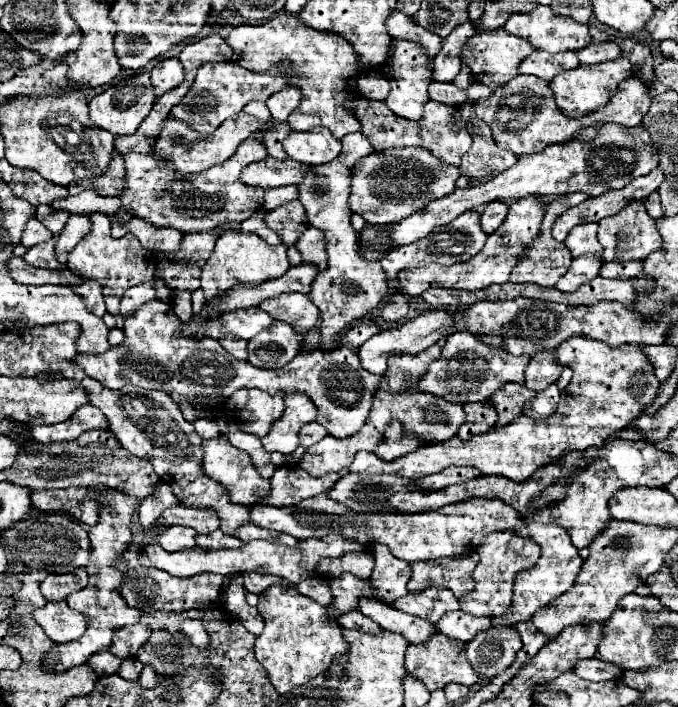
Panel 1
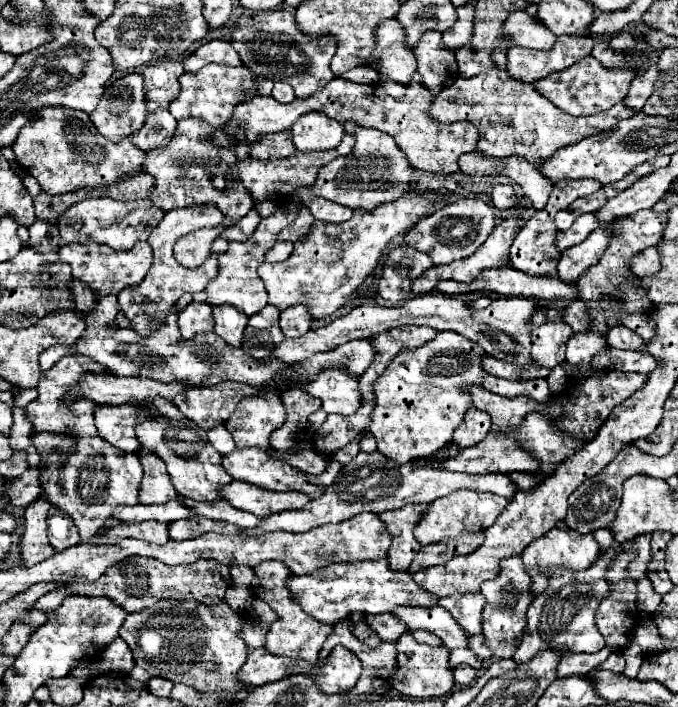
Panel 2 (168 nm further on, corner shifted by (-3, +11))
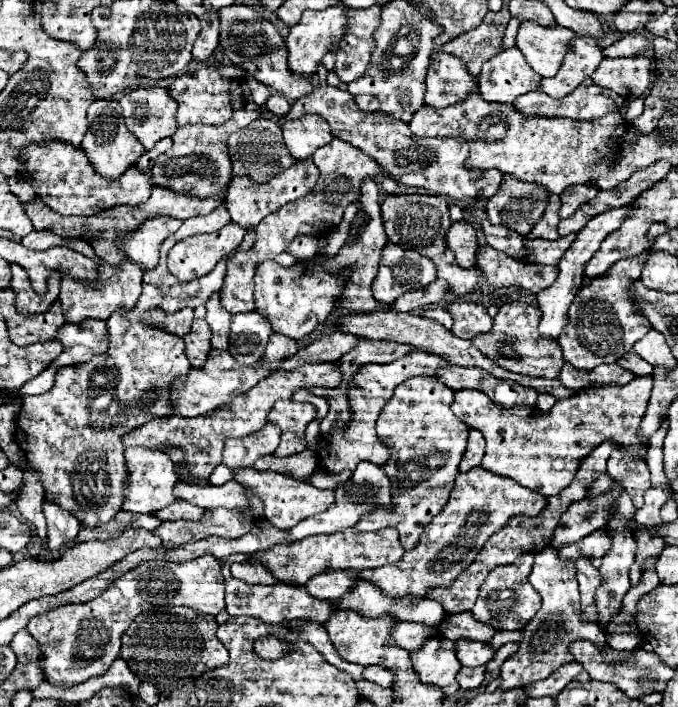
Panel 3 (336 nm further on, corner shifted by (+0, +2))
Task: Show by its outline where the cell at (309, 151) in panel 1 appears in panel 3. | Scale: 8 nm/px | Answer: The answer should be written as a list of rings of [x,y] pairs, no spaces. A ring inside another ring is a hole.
[[[304,116],[294,122],[286,122],[282,126],[284,144],[296,160],[306,160],[314,154],[316,148],[328,144],[332,140],[328,122],[322,116]]]

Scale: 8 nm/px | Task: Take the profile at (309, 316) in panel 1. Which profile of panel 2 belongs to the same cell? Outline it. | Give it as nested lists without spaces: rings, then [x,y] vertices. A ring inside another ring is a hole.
[[[295,305],[285,311],[281,311],[279,327],[285,337],[301,337],[311,329],[311,317],[305,309],[305,305]]]

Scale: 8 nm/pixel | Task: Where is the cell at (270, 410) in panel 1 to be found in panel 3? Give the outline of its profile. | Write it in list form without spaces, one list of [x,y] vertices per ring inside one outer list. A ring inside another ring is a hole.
[[[268,422],[258,434],[248,434],[246,438],[230,438],[224,446],[224,464],[230,470],[254,466],[260,456],[274,454],[280,442],[280,430],[274,422]]]

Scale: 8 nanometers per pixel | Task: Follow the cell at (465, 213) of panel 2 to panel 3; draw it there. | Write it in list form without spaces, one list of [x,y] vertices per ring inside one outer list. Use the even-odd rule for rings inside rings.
[[[452,222],[446,232],[446,246],[454,252],[460,268],[472,268],[478,252],[478,232],[470,222]]]

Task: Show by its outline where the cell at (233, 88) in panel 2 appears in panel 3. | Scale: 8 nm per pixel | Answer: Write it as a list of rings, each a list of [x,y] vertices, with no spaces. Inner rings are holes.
[[[200,68],[194,74],[178,76],[170,86],[170,96],[178,102],[176,122],[186,124],[222,124],[232,118],[230,106],[230,80],[222,78],[214,68]]]

